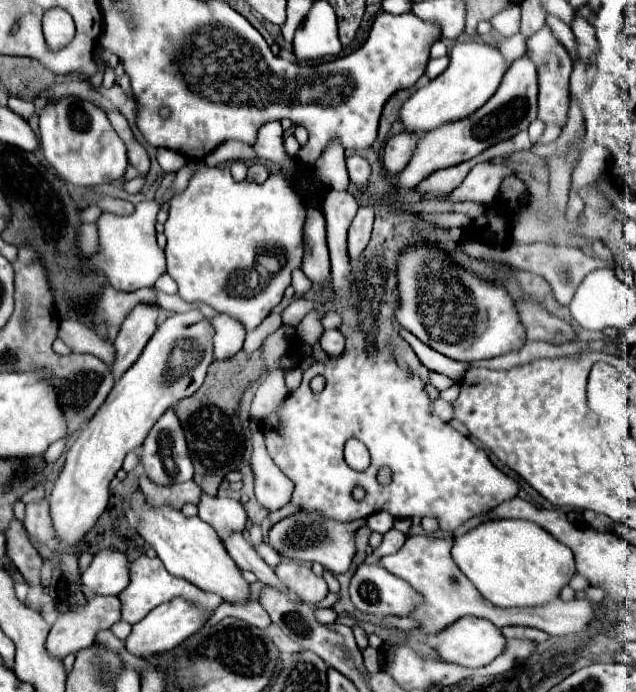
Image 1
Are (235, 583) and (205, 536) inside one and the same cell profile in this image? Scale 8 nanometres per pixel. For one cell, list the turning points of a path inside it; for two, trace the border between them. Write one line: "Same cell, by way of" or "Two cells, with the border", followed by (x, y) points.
Same cell, by way of (220, 560)

